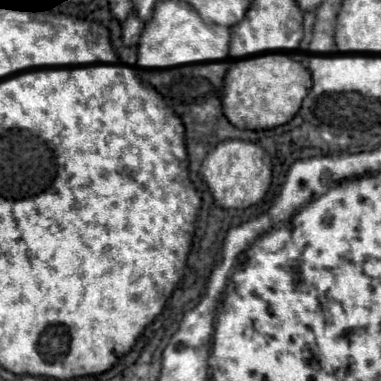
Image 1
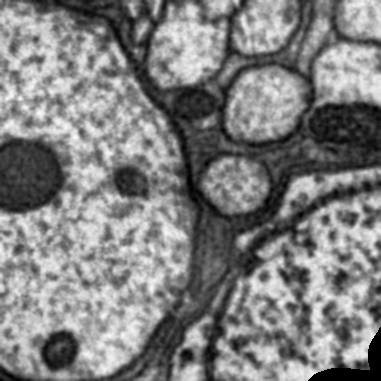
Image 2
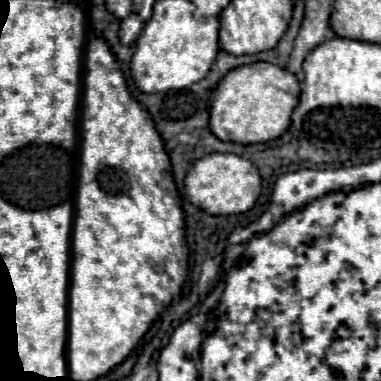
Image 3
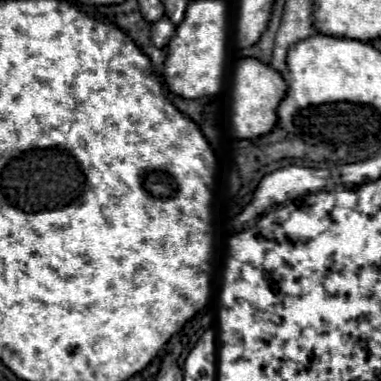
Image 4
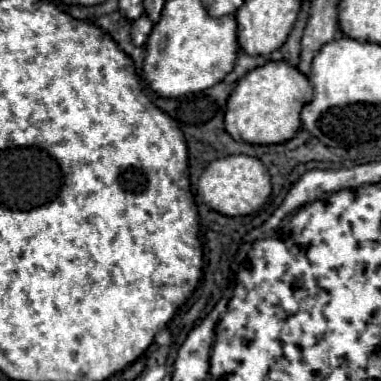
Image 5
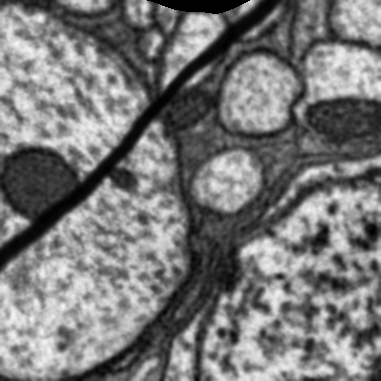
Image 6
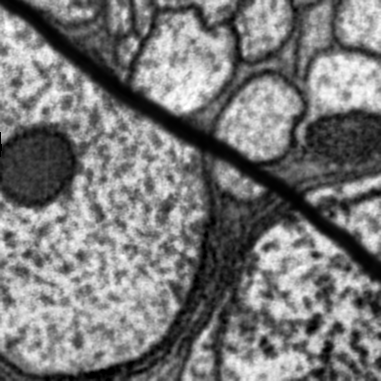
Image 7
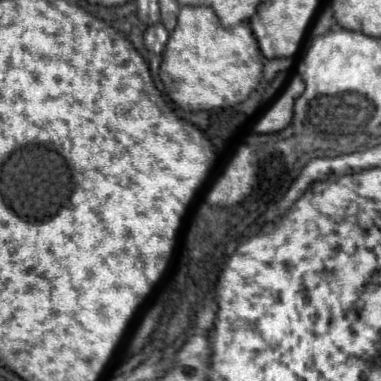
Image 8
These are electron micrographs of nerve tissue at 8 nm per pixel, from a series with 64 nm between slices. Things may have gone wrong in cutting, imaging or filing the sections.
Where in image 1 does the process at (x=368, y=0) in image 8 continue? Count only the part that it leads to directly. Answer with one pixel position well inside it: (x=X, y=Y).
(x=366, y=26)

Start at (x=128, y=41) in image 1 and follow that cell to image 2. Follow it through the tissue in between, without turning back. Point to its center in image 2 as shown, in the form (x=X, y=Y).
(x=142, y=29)

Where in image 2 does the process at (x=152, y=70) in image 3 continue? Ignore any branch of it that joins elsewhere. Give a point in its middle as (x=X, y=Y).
(x=186, y=50)

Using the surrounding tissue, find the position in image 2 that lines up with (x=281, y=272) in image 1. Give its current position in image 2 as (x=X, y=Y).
(x=283, y=278)

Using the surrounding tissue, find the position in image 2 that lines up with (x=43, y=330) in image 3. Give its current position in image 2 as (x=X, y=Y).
(x=29, y=329)

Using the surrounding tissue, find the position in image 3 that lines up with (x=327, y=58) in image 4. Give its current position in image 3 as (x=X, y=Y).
(x=343, y=61)

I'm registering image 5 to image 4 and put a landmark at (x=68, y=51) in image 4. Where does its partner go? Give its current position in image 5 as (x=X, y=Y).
(x=47, y=48)

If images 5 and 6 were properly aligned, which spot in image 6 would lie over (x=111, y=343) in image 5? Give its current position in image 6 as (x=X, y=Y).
(x=100, y=334)

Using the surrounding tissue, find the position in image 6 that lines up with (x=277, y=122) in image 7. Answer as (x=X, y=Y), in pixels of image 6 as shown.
(x=278, y=97)

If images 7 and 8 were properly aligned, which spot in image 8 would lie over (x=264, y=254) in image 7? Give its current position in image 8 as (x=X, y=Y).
(x=243, y=267)

